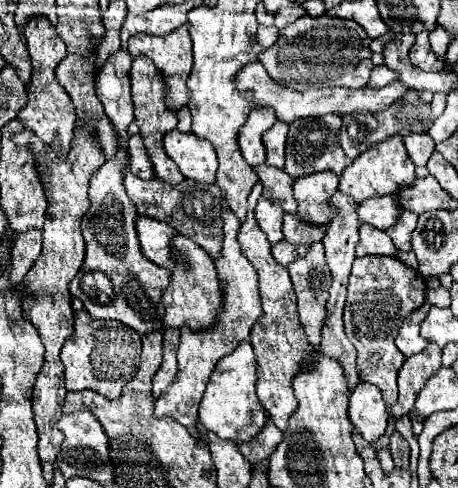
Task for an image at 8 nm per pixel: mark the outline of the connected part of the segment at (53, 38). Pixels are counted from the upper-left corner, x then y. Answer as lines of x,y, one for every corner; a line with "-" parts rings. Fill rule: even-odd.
44,17
30,19
24,27
24,35
26,35
28,53
32,59
32,81
28,87
28,103
24,109
20,109
18,121
24,125
24,129
32,131
38,139
42,139
44,145
58,143
60,145
58,157
64,159
68,155
68,149
70,149
70,143
74,137
76,113
74,113
74,105
72,105
66,89
56,81
54,69
66,57
66,45
58,37
58,33
50,25
50,21
46,21

